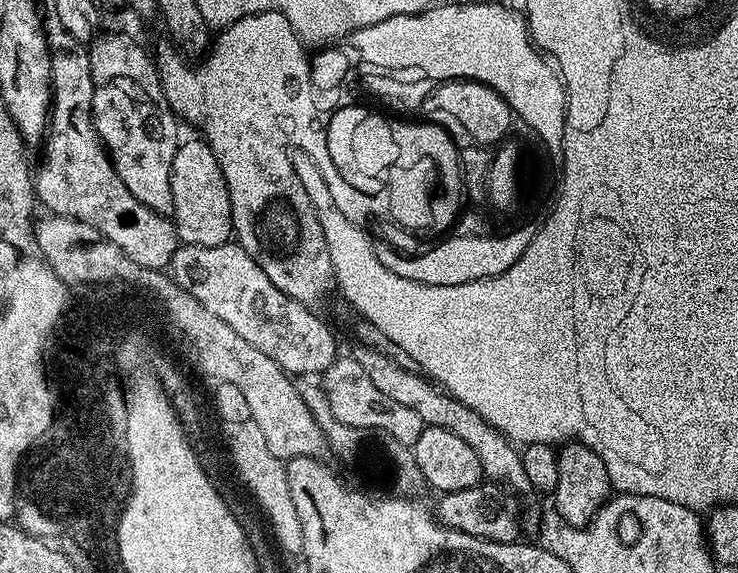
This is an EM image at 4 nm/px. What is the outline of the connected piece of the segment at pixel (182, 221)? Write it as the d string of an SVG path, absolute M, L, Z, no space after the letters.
M203 138L188 140L179 145L174 154L174 166L170 174L170 190L174 192L174 210L171 219L176 226L180 244L194 246L222 246L233 239L230 190L214 158L214 150Z

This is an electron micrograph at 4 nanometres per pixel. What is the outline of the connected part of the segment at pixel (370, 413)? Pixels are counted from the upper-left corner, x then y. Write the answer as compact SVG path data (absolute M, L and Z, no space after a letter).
M337 358L324 373L322 373L322 387L326 398L330 402L330 410L334 410L334 418L351 428L367 430L367 428L381 428L397 444L414 446L426 425L414 410L402 406L398 402L390 402L386 394L382 394L374 386L370 374L358 366L355 358Z

